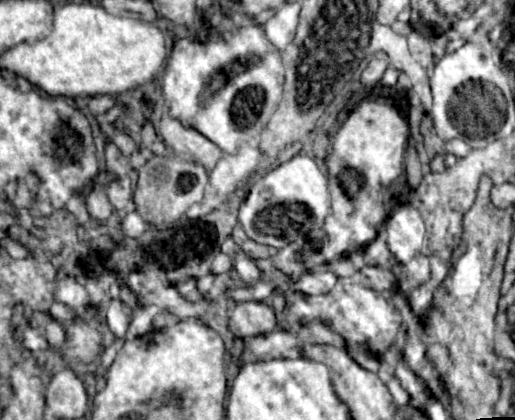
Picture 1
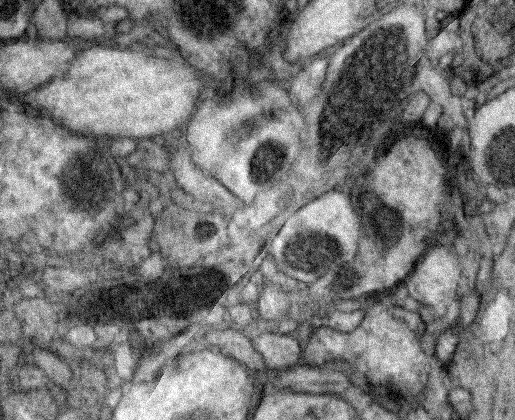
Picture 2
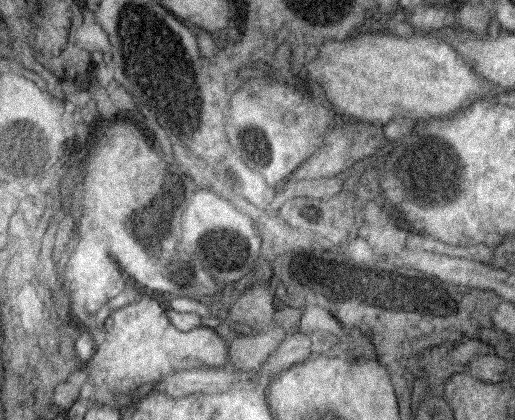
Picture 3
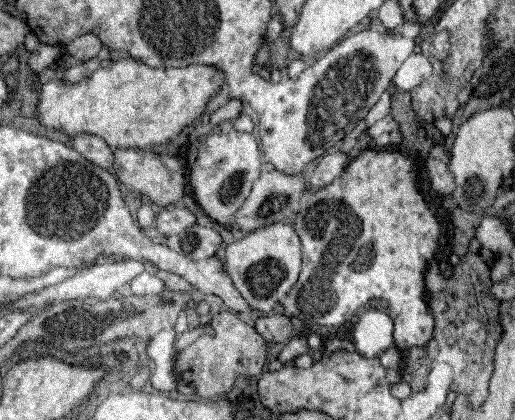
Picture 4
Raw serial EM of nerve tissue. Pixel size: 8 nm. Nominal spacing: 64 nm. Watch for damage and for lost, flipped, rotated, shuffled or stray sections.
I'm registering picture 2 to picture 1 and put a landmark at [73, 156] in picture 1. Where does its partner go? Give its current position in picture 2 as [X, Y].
[92, 197]

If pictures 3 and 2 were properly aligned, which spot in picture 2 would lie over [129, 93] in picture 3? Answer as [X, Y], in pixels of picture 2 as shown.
[410, 96]

